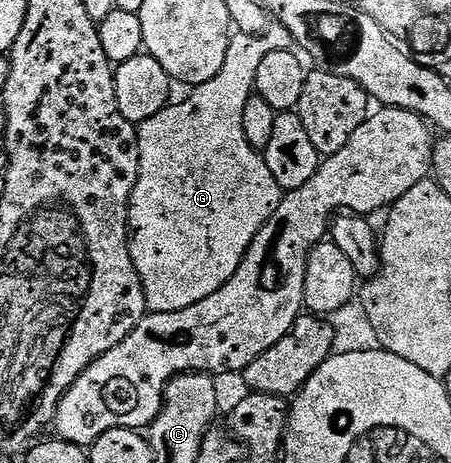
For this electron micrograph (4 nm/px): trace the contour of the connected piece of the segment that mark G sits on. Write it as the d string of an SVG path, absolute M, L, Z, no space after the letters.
M280 26L268 27L261 36L236 31L229 39L229 50L225 54L225 66L221 66L221 71L214 78L209 78L209 82L204 84L194 85L188 91L191 93L180 104L172 102L157 114L153 114L153 118L138 125L139 173L137 174L137 182L133 186L131 201L127 204L127 241L129 242L129 254L133 258L133 266L137 266L137 274L141 278L141 286L145 290L145 302L151 312L185 310L185 306L197 306L197 302L209 298L209 294L217 294L217 290L221 290L221 286L225 286L225 282L229 282L229 278L233 278L233 274L237 274L237 266L241 266L253 238L257 238L261 226L265 226L265 222L269 222L273 210L277 210L277 206L283 201L285 190L277 182L277 178L273 178L273 174L269 174L269 166L264 153L260 149L249 146L249 138L245 138L243 115L245 114L245 102L249 102L249 98L254 93L257 69L261 67L265 54L277 50L288 50L292 44L289 30Z

